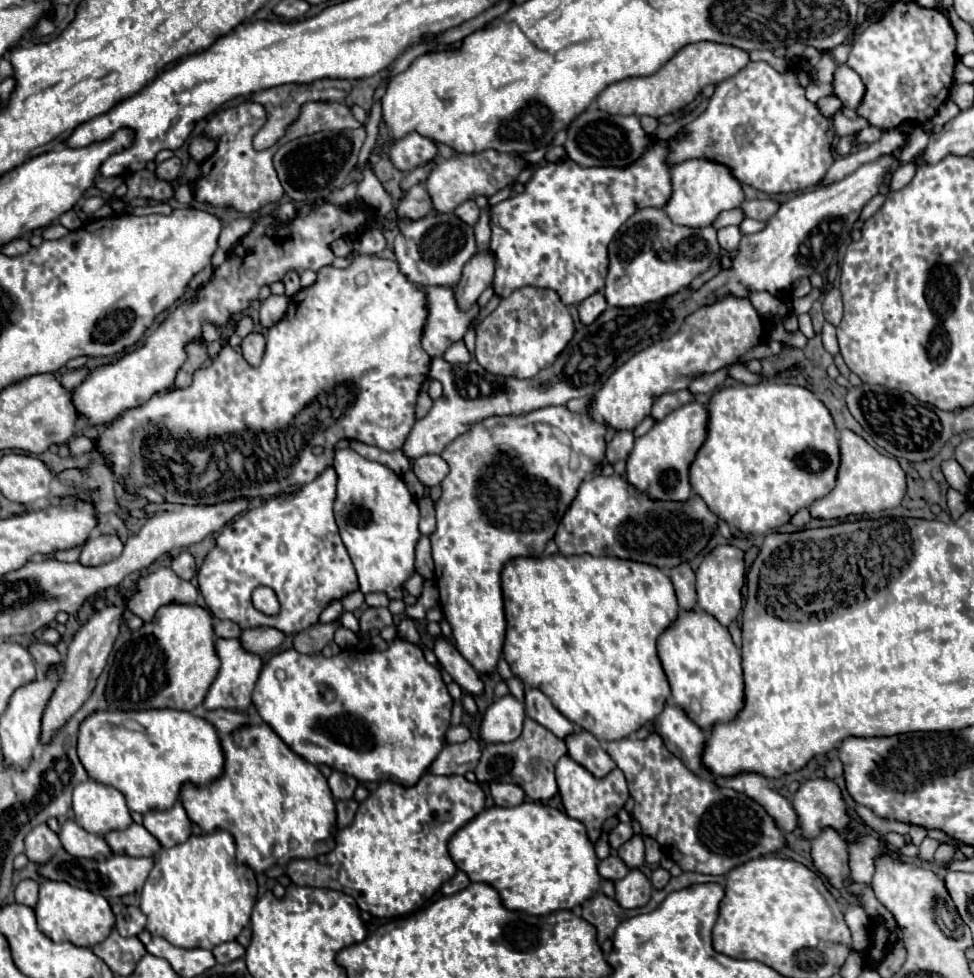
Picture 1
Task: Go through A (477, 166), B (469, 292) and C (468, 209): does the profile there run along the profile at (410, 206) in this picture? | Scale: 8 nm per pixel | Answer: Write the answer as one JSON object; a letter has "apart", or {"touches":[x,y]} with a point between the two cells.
{"A":{"touches":[427,194]},"B":"apart","C":"apart"}

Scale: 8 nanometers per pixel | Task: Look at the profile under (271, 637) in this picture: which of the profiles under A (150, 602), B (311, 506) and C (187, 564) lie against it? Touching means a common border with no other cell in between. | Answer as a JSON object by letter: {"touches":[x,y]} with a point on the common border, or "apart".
{"A":"apart","B":{"touches":[269,626]},"C":"apart"}

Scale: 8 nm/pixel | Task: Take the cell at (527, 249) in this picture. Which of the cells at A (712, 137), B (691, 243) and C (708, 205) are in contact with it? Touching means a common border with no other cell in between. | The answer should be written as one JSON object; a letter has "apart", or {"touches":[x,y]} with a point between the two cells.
{"A":{"touches":[668,155]},"B":{"touches":[616,235]},"C":{"touches":[671,188]}}

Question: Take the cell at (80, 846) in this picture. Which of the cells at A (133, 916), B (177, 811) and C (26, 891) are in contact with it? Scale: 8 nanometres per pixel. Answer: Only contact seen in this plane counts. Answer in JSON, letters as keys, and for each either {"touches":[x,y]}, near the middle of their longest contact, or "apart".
{"A":"apart","B":"apart","C":"apart"}

